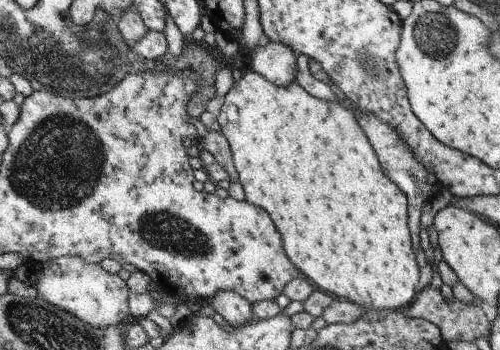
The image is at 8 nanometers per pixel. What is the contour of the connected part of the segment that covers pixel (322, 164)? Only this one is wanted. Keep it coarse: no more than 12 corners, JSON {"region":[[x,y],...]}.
{"region":[[236,76],[245,200],[316,289],[419,291],[406,194],[350,105]]}

